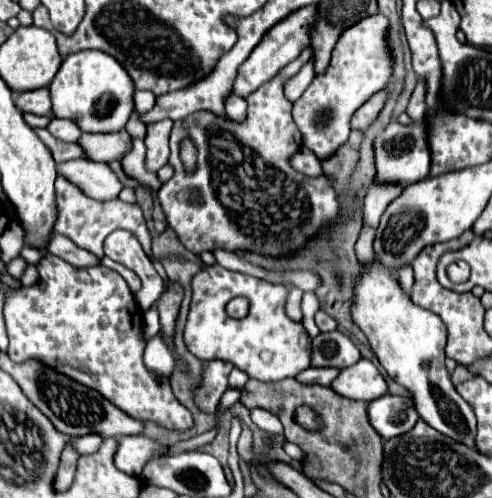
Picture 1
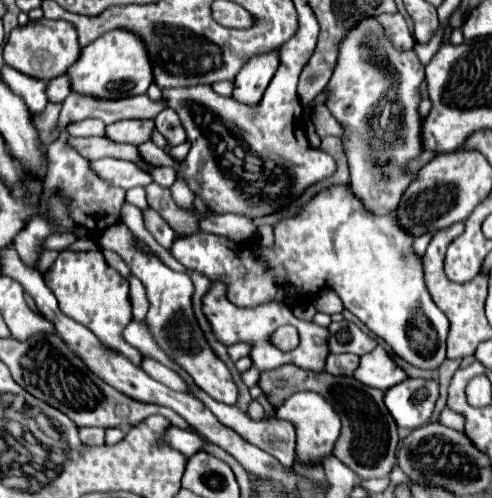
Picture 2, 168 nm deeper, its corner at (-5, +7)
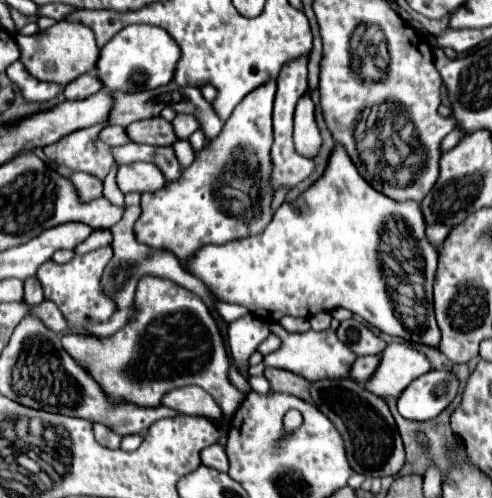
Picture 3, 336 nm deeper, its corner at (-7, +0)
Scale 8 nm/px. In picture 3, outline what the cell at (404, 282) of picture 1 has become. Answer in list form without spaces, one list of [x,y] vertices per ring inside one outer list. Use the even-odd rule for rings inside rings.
[[[436,223],[436,225],[427,226],[426,235],[429,241],[433,245],[438,246],[444,242],[450,230],[451,227],[448,227],[448,225],[442,225],[442,223]]]

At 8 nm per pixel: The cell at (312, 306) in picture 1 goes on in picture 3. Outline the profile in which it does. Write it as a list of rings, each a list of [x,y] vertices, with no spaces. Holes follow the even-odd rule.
[[[318,313],[318,315],[310,317],[310,325],[314,331],[324,331],[330,327],[330,319],[332,319],[330,313]]]

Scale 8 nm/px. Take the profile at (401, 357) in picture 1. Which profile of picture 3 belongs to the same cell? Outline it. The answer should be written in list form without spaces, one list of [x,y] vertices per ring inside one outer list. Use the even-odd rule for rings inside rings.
[[[336,145],[334,153],[330,155],[326,173],[294,203],[282,203],[282,207],[274,213],[270,225],[262,233],[224,245],[204,245],[202,251],[196,251],[196,255],[192,255],[188,263],[184,263],[184,269],[196,275],[220,301],[242,305],[252,315],[266,321],[280,321],[284,315],[310,319],[320,311],[344,307],[382,333],[400,337],[414,345],[428,345],[438,349],[442,335],[434,317],[432,303],[432,279],[438,255],[436,247],[428,243],[424,229],[426,225],[416,201],[398,203],[376,191],[368,181],[360,177],[346,151]],[[388,219],[400,219],[408,223],[408,229],[416,239],[416,247],[420,247],[420,255],[424,255],[424,285],[414,285],[412,299],[392,299],[386,287],[386,275],[380,267],[380,231],[384,231],[384,223],[388,223]]]

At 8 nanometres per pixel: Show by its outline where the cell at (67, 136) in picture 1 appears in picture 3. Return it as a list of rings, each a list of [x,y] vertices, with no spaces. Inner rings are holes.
[[[120,125],[104,127],[104,129],[100,131],[98,139],[100,139],[102,143],[108,143],[110,147],[114,147],[114,145],[126,145],[126,143],[128,143],[128,137],[126,137],[126,133],[124,133],[124,127],[120,127]]]

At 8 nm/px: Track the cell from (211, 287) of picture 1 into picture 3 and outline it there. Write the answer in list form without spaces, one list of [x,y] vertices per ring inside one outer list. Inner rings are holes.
[[[274,321],[274,323],[270,323],[270,333],[276,333],[282,339],[282,347],[278,351],[266,355],[264,365],[292,371],[308,381],[346,377],[350,365],[356,359],[356,355],[342,341],[338,341],[338,337],[332,329],[326,329],[326,331],[312,331],[310,329],[306,333],[288,333],[280,323]]]

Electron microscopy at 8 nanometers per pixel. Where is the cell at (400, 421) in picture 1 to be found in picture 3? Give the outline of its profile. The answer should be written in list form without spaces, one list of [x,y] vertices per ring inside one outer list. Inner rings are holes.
[[[428,371],[398,397],[398,413],[408,421],[434,419],[456,393],[458,379],[450,371]]]

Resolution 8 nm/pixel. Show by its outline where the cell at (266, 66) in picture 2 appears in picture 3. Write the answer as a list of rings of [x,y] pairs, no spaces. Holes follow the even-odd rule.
[[[276,79],[272,83],[264,83],[264,87],[256,87],[256,91],[250,91],[242,103],[232,111],[230,119],[226,121],[222,133],[206,143],[206,147],[198,153],[194,163],[184,169],[182,177],[178,181],[166,183],[160,191],[144,193],[142,195],[142,215],[134,225],[138,241],[162,247],[180,259],[188,259],[194,251],[208,243],[228,243],[234,239],[244,239],[250,235],[258,235],[264,231],[264,227],[272,219],[270,203],[272,203],[272,189],[268,185],[268,173],[272,167],[270,161],[270,145],[272,145],[272,101],[276,93]]]

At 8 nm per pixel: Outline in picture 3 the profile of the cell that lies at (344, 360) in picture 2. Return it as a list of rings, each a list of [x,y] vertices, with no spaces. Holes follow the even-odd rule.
[[[368,355],[368,357],[358,357],[356,363],[350,367],[350,379],[364,383],[366,379],[370,379],[370,375],[374,373],[374,369],[378,367],[380,357],[378,355]]]

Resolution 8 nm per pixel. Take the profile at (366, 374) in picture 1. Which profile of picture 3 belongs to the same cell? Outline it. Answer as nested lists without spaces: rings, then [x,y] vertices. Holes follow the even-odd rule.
[[[390,343],[380,355],[380,365],[372,379],[364,383],[374,395],[388,399],[398,397],[414,379],[430,369],[428,359],[408,343]]]

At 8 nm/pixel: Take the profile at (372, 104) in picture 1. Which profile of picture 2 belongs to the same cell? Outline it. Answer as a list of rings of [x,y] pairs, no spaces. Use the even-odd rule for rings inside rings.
[[[364,18],[360,20],[348,34],[346,38],[340,40],[338,44],[338,60],[336,60],[336,68],[334,74],[326,86],[328,92],[328,100],[326,106],[332,112],[332,116],[338,120],[338,124],[344,130],[344,138],[342,138],[342,146],[344,146],[344,154],[348,158],[348,166],[350,166],[350,186],[352,192],[368,206],[374,208],[376,212],[388,212],[390,208],[396,208],[402,200],[402,194],[406,192],[406,188],[410,186],[410,182],[414,180],[412,174],[402,172],[402,168],[410,162],[416,160],[422,154],[422,116],[418,112],[418,104],[422,100],[420,96],[420,84],[424,80],[424,66],[420,64],[418,56],[414,50],[398,50],[386,36],[382,24],[376,18]],[[378,48],[382,50],[382,56],[386,56],[386,64],[390,64],[390,72],[380,70],[376,64],[370,64],[370,56],[378,56]],[[390,84],[394,84],[394,88],[398,88],[398,104],[402,104],[402,116],[400,116],[400,128],[394,134],[392,146],[388,148],[384,142],[380,144],[372,132],[370,132],[370,116],[374,116],[374,108],[376,104],[382,100],[382,96],[386,96],[386,88],[390,88]]]

